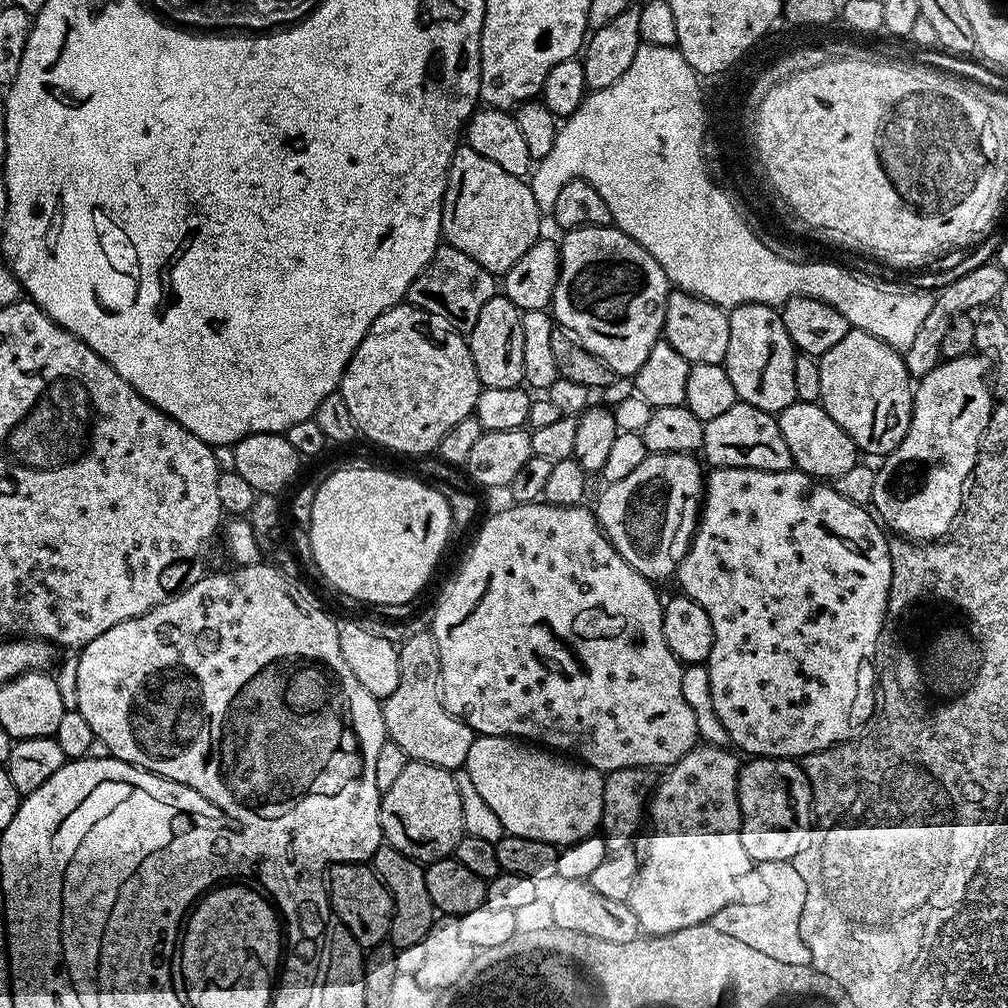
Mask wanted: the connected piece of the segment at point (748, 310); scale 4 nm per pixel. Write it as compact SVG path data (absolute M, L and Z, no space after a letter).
M740 304L728 312L730 322L730 342L726 342L726 358L723 365L726 374L730 374L730 382L734 382L737 401L758 406L758 410L766 410L778 414L786 406L797 403L794 390L794 362L798 355L790 342L790 334L786 334L786 326L782 326L779 311L770 304Z

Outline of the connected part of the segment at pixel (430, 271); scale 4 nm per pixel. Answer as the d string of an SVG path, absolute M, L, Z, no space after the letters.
M441 246L430 258L430 262L414 278L406 297L407 303L416 308L426 310L430 314L438 314L438 318L446 318L453 328L467 334L472 331L474 322L478 322L478 314L482 314L482 306L490 302L498 294L498 280L493 273L478 266L474 258L466 258L462 250Z

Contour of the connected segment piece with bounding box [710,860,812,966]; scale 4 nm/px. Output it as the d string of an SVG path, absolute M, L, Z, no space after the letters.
M790 860L774 862L759 861L760 880L768 891L765 900L752 900L749 904L737 902L730 906L722 906L718 914L714 914L710 923L722 934L730 934L730 938L738 938L745 946L759 950L778 962L786 962L786 966L809 966L812 959L806 942L802 942L800 919L802 906L806 906L806 882L798 875L795 863Z

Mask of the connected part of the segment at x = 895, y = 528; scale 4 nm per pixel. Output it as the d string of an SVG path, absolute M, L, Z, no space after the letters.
M969 354L962 358L954 358L953 360L941 359L939 366L934 370L930 370L930 374L926 374L918 381L912 394L912 417L910 418L910 426L906 430L906 438L902 438L902 442L899 446L892 452L889 452L887 456L883 457L881 464L884 465L877 470L876 477L872 480L873 505L871 504L871 507L874 509L879 523L883 525L889 533L896 532L892 534L913 542L936 542L941 538L947 537L949 533L953 531L966 499L966 485L969 483L972 468L976 464L976 450L980 447L980 440L984 437L984 431L992 417L993 407L994 397L991 388L988 387L988 381L986 379L986 361L984 357L979 354Z

